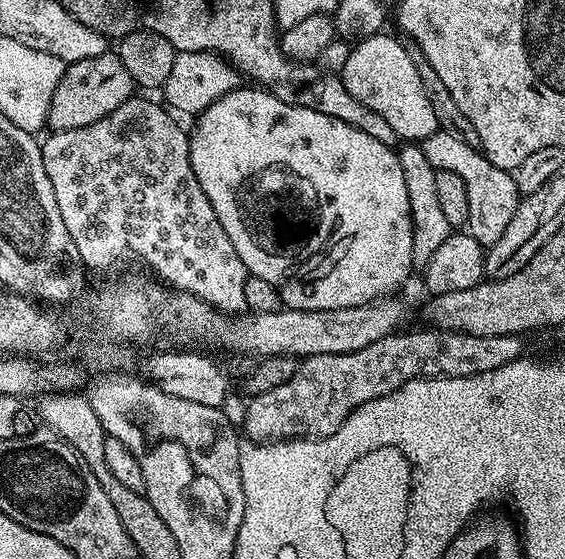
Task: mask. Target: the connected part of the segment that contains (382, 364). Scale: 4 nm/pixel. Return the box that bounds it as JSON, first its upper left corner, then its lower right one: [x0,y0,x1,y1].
[241,327,523,443]

